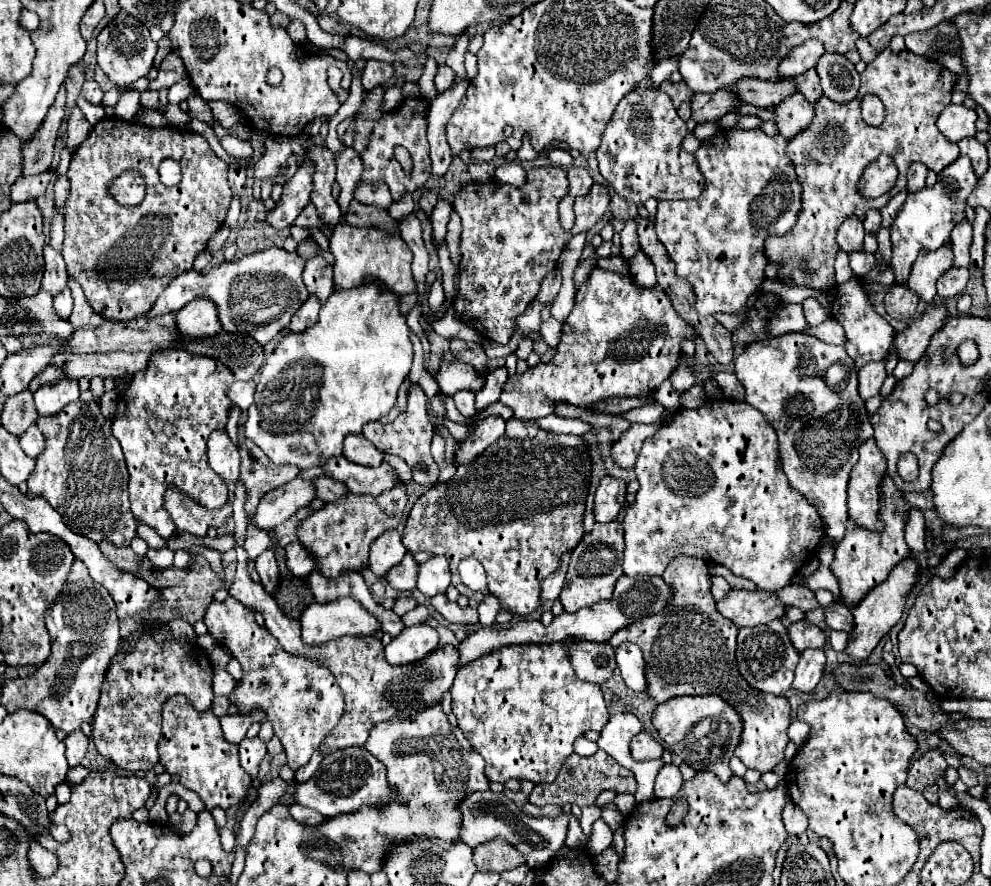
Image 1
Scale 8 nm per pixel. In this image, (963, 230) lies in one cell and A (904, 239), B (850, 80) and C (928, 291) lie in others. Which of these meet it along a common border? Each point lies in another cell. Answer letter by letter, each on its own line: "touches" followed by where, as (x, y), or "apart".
A: touches (955, 227)
B: apart
C: touches (952, 253)

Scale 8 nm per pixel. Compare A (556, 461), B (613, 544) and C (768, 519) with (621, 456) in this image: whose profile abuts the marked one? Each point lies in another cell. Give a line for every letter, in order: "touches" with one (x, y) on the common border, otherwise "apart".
A: apart
B: apart
C: touches (644, 440)

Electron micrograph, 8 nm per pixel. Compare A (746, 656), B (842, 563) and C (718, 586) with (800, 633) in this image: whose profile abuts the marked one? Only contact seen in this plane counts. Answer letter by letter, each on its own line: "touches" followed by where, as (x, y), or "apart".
A: touches (790, 639)
B: apart
C: apart

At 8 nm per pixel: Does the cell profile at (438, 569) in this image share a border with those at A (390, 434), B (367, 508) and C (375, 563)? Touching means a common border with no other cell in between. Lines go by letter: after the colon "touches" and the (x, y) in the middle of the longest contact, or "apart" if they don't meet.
A: apart
B: apart
C: apart

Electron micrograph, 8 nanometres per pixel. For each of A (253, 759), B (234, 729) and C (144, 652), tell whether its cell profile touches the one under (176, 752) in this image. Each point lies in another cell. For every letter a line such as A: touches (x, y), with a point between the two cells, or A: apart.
A: touches (242, 766)
B: touches (224, 734)
C: touches (161, 717)

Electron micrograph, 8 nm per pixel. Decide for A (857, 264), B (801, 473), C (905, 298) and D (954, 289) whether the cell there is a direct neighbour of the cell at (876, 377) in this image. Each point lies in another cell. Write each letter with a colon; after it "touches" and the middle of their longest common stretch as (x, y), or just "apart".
A: apart
B: touches (857, 387)
C: apart
D: apart

